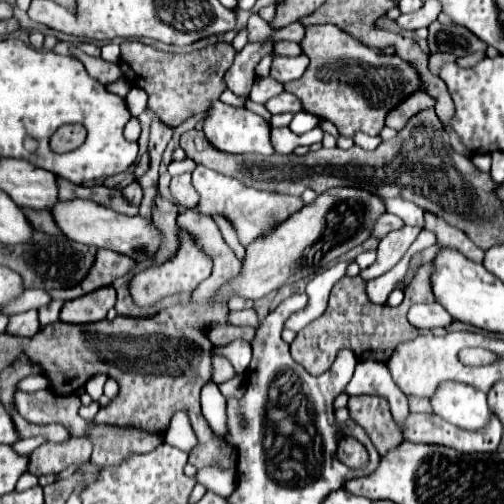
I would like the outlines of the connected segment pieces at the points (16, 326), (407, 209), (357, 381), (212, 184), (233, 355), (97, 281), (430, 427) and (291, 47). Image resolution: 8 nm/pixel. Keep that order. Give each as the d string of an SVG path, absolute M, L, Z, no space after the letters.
M25 311L9 317L9 325L5 329L7 335L17 335L17 337L33 337L39 331L39 319L37 311Z
M401 197L385 199L383 203L387 207L387 213L393 213L393 215L401 217L407 225L419 225L419 227L423 227L423 209L417 207L415 203L405 201Z
M359 361L355 367L355 375L349 381L349 385L345 387L347 395L383 395L387 397L389 405L391 405L391 415L397 423L399 429L403 429L407 417L409 417L409 405L407 405L407 397L401 393L401 389L393 383L391 373L385 365L379 365L375 361Z
M197 165L193 171L193 187L201 197L197 203L197 211L201 215L207 215L207 217L221 215L227 221L231 221L241 245L249 245L255 237L267 233L275 223L285 221L289 215L293 215L295 211L299 211L303 207L301 197L253 189L253 187L247 187L245 183L241 183L233 177L215 173L213 169L207 169L203 165Z
M233 341L225 347L217 346L215 353L225 355L235 367L235 371L247 371L247 365L251 361L251 345L247 341Z
M99 249L97 259L95 259L95 269L91 269L91 277L87 277L87 281L83 281L83 285L77 285L75 289L55 291L55 293L51 293L51 297L61 299L61 301L77 299L85 293L111 285L115 279L127 275L133 267L135 267L135 261L131 261L129 257L123 257L121 253L109 251L109 249Z
M411 413L411 421L407 421L407 433L403 435L413 443L445 445L459 453L491 453L499 445L503 427L499 419L495 419L491 421L491 425L487 425L487 429L471 433L439 419L437 415Z
M279 41L279 43L275 43L275 53L281 53L281 55L299 55L301 49L299 49L297 43Z

